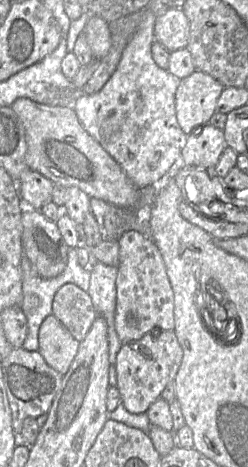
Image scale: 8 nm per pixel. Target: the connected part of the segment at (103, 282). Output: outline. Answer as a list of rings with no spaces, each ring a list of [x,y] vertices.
[[[94,261],[90,267],[90,272],[88,293],[92,298],[97,316],[103,317],[107,323],[109,362],[116,364],[117,354],[122,347],[122,342],[115,328],[118,267]]]

